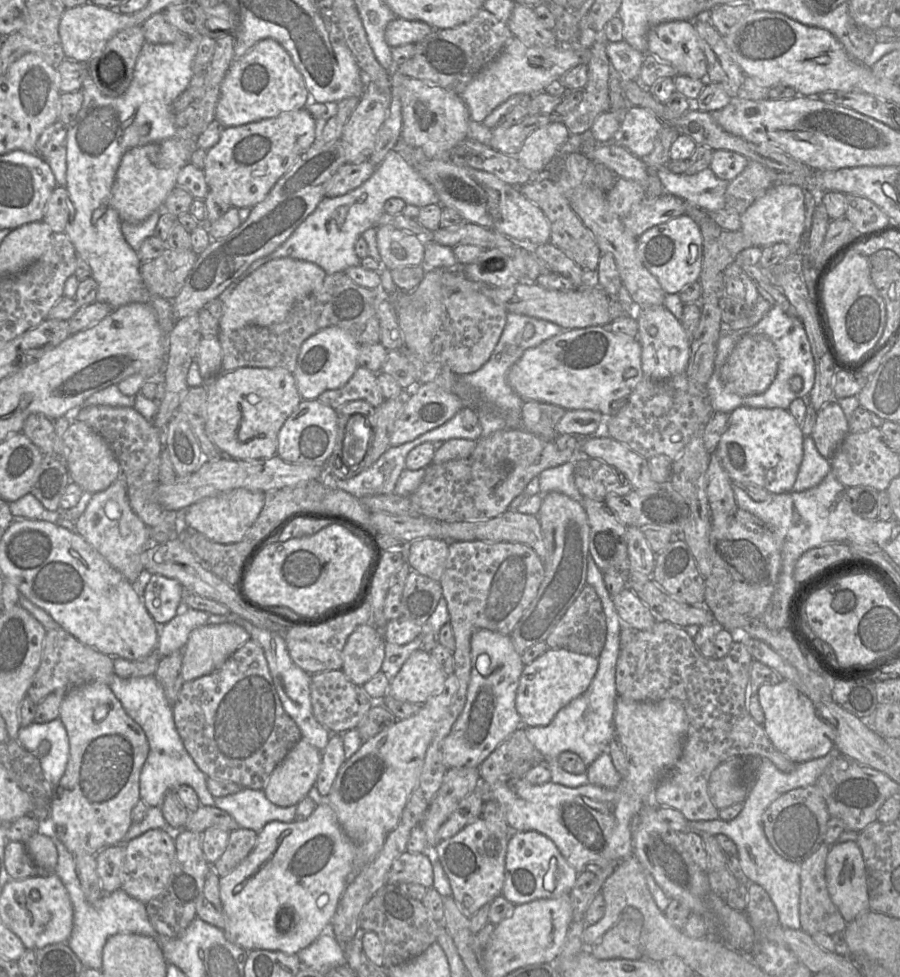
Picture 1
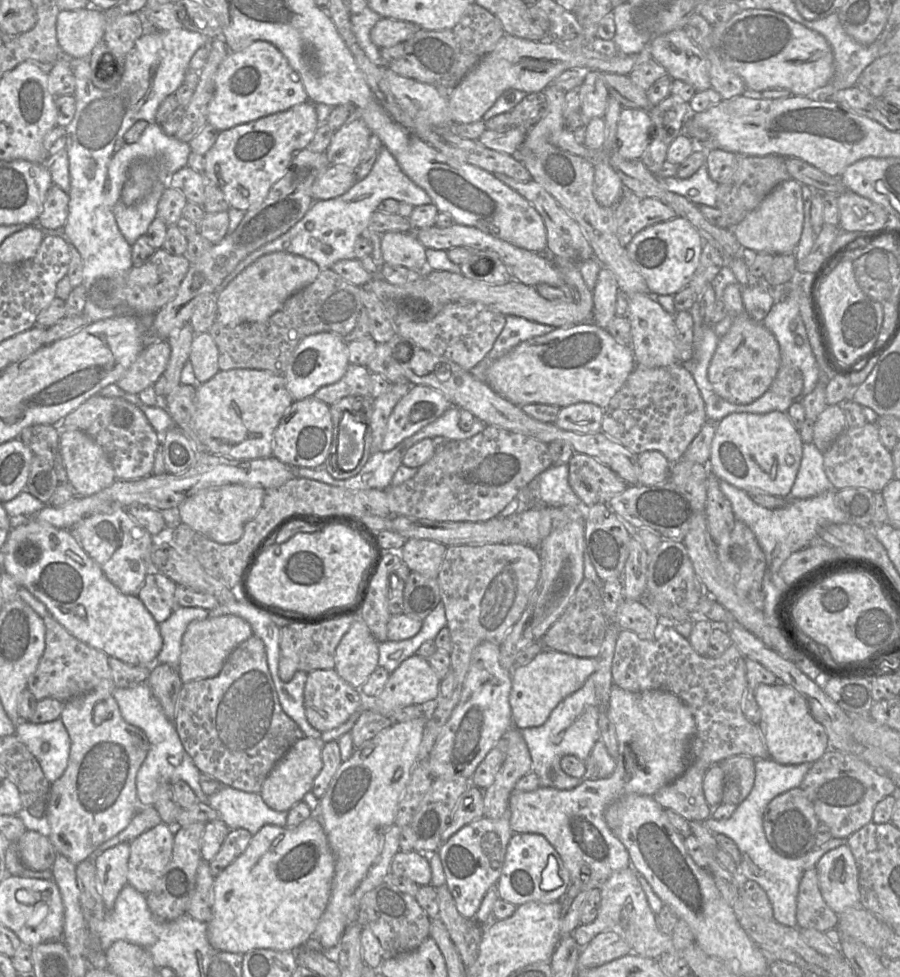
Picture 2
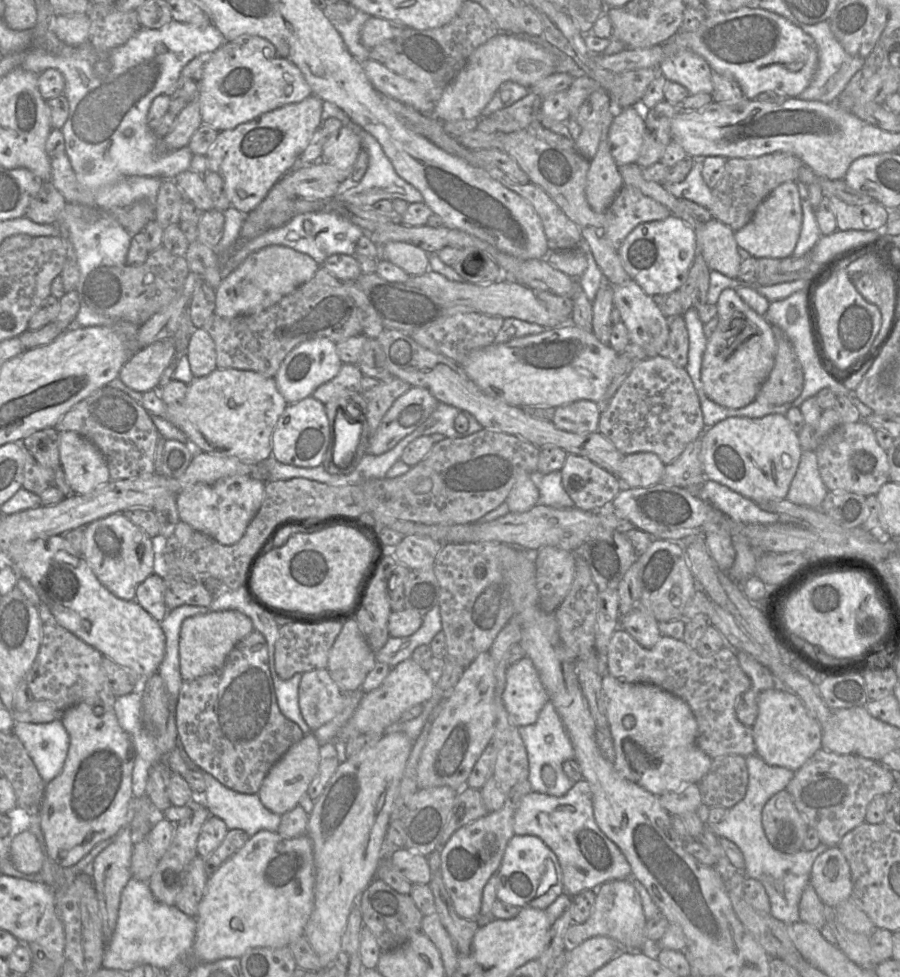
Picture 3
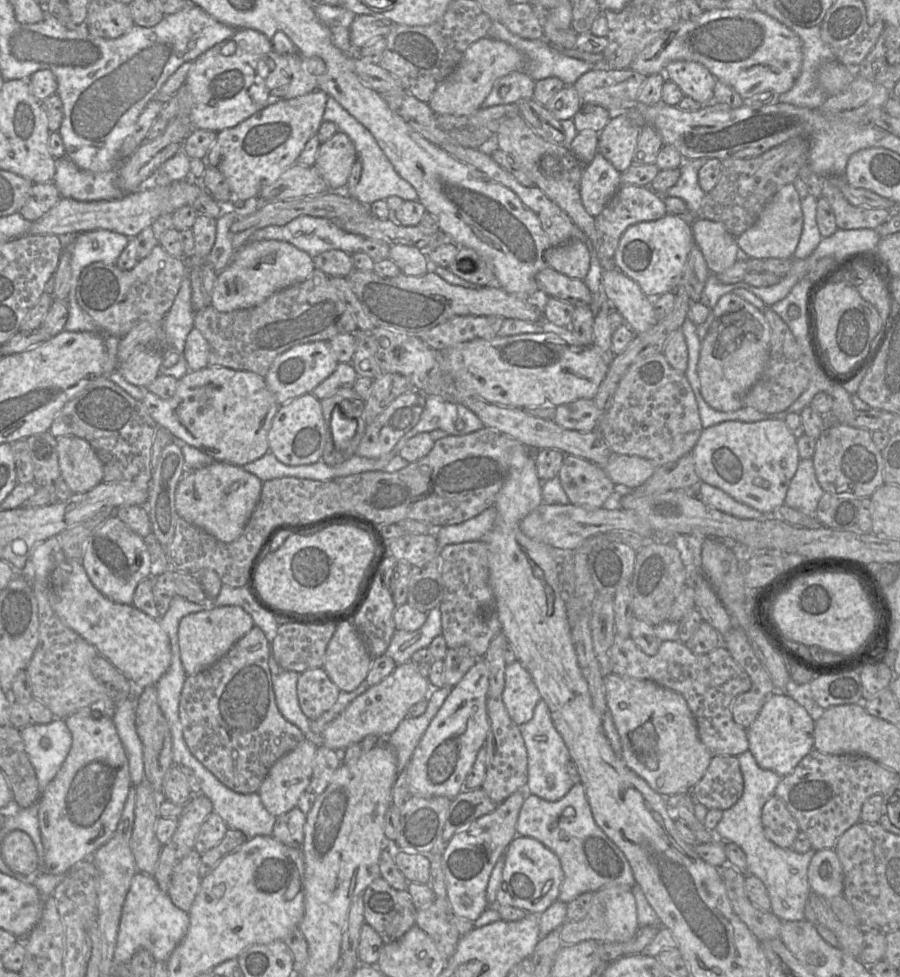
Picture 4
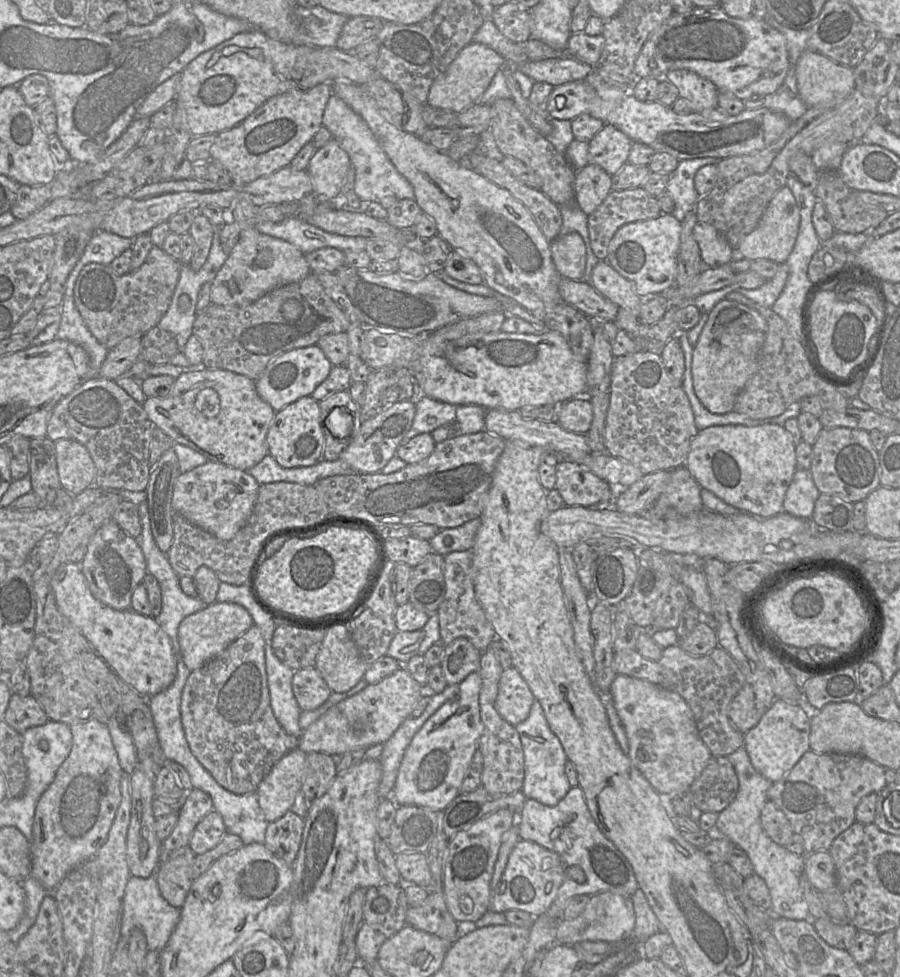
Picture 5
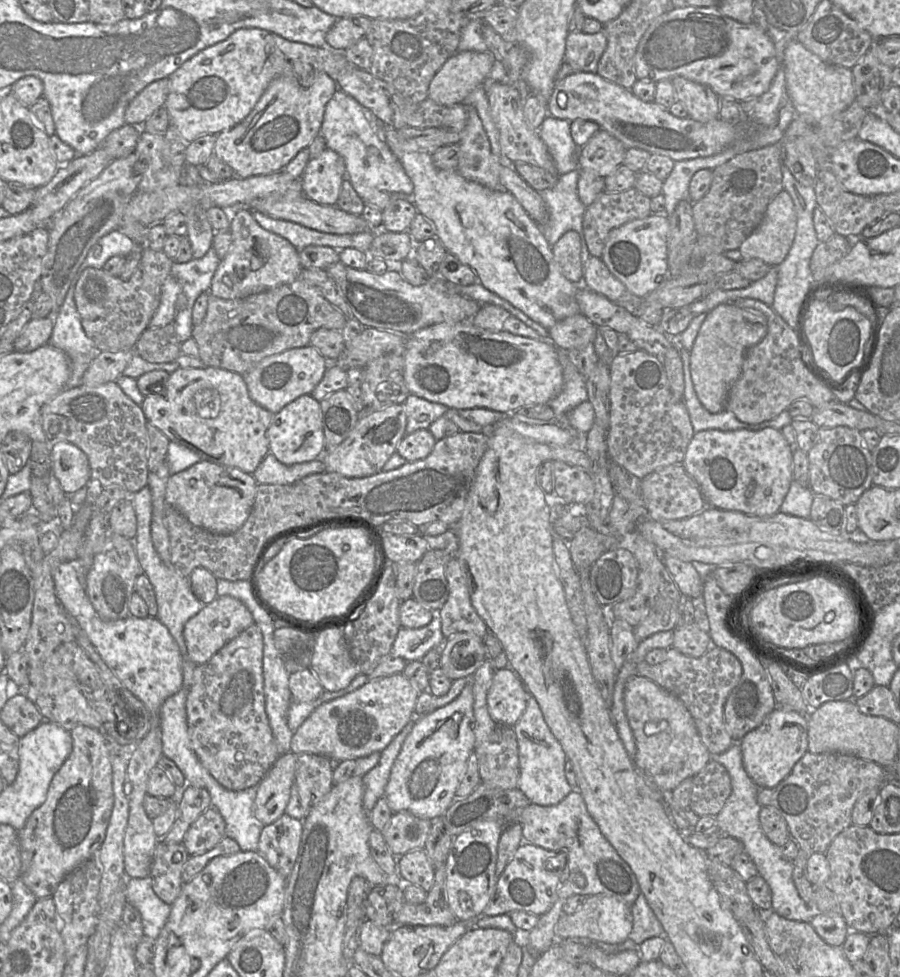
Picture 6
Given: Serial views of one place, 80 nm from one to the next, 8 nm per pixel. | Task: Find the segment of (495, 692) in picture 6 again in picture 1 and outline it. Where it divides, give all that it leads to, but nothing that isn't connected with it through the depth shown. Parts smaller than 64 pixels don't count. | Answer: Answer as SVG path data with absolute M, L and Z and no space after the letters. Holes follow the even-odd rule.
M549 648L533 662L525 665L519 679L515 699L522 726L549 725L560 709L587 690L597 669L598 657L561 648Z

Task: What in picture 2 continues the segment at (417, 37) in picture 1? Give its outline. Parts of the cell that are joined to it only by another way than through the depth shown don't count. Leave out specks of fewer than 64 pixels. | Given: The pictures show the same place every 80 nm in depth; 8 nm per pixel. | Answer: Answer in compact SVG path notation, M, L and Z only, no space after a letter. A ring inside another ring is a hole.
M382 17L371 29L370 38L378 48L392 47L409 40L420 29L412 22Z

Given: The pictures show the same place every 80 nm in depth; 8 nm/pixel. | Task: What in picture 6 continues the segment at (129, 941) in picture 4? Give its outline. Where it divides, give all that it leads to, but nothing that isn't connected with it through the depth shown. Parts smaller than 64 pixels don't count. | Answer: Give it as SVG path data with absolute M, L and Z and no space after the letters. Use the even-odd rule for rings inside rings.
M150 876L126 878L126 902L139 911L144 935L156 940L169 918L171 906L156 895Z

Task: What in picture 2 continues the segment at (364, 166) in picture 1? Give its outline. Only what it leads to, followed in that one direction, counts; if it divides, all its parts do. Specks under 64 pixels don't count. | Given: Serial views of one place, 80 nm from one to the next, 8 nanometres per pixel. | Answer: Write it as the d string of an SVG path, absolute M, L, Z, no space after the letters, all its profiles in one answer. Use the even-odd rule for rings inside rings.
M330 165L314 182L312 196L315 201L336 198L346 193L356 181L355 169L345 165Z

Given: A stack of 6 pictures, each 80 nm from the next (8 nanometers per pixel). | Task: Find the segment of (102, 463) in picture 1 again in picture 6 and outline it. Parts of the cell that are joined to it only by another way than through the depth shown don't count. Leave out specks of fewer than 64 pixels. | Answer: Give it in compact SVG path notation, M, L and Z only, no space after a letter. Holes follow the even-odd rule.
M60 441L51 444L54 475L65 494L73 494L91 480L91 469L86 454L76 445Z

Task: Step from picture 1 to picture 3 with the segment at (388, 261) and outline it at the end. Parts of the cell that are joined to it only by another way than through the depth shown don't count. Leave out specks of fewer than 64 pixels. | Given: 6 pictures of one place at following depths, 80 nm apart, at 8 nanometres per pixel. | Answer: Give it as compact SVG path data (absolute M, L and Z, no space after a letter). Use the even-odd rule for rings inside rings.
M388 242L383 245L384 259L403 269L410 276L429 270L428 253L406 242Z

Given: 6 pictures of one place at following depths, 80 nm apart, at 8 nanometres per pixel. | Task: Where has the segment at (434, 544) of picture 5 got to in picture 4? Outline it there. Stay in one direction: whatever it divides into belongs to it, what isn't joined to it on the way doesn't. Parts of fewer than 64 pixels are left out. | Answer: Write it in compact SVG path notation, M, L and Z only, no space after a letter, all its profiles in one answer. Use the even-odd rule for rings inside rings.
M492 506L463 523L434 529L433 533L437 539L439 549L447 545L484 539L492 529L496 516L497 510Z

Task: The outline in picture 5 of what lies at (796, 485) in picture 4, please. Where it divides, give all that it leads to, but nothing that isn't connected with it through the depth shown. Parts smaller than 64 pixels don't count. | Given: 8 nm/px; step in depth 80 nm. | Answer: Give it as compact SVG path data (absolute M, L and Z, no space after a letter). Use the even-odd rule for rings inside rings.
M796 469L783 501L783 512L802 519L811 519L820 492L810 469Z

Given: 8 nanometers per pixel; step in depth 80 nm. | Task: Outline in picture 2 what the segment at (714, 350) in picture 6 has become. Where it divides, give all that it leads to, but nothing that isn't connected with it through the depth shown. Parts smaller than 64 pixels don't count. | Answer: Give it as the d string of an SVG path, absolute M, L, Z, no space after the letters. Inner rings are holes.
M730 284L724 290L722 301L733 321L728 332L719 339L707 374L719 397L732 404L745 405L757 400L770 389L781 364L781 354L775 336L746 313L741 292L739 284Z

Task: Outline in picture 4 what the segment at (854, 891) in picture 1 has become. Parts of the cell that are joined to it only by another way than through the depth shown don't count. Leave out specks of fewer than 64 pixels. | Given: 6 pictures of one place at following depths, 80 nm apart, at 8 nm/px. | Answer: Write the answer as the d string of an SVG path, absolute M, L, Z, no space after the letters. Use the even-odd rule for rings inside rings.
M822 849L812 857L808 867L810 889L830 900L843 895L844 874L834 849Z

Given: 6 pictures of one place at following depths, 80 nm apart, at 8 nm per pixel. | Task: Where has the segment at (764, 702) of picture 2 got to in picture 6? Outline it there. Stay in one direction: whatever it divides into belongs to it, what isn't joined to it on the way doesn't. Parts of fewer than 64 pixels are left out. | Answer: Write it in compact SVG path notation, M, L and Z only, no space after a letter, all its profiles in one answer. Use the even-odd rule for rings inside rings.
M777 706L762 722L739 741L743 766L759 788L777 786L808 751L808 718L806 715Z

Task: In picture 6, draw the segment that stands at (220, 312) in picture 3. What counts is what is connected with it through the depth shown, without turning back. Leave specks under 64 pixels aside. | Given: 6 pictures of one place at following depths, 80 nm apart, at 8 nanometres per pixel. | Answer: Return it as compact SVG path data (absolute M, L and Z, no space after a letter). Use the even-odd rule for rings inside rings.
M249 207L233 209L231 217L232 243L214 273L210 294L221 299L239 299L300 278L303 267L299 251L288 240L262 228Z

